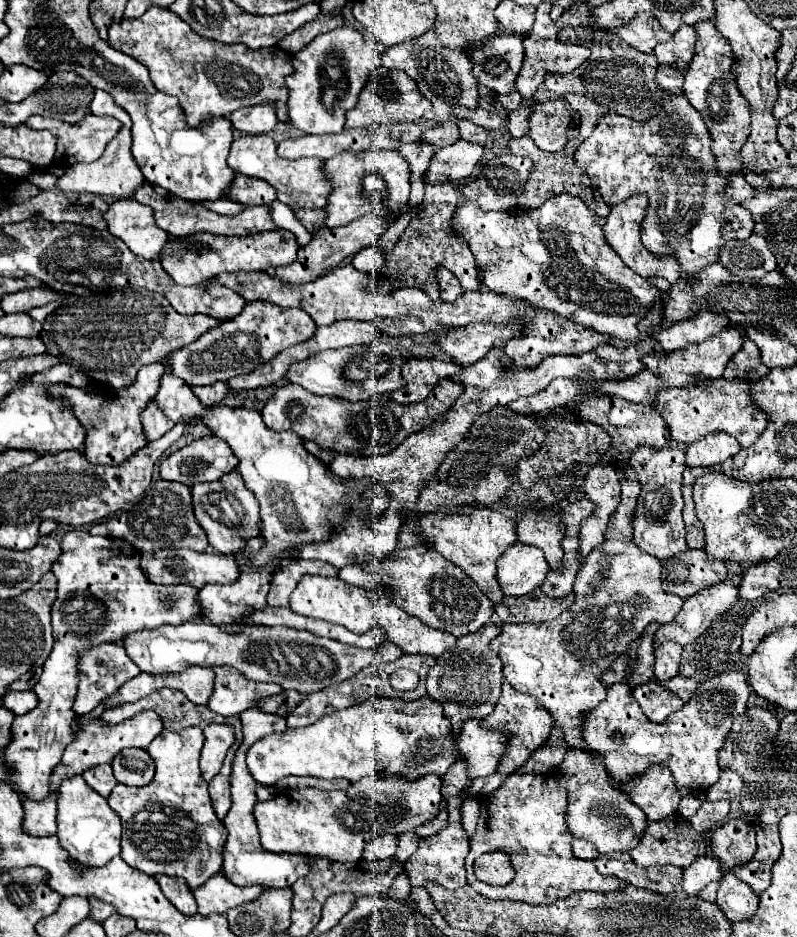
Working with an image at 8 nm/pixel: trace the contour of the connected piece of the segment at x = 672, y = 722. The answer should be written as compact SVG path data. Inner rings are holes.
M732 669L702 681L682 710L672 713L660 725L642 715L640 706L632 697L632 689L626 683L614 683L606 689L606 699L600 701L600 705L582 713L580 735L592 749L598 749L602 757L606 757L606 771L614 789L620 791L620 783L628 783L628 779L642 775L648 767L660 765L672 771L678 793L686 797L692 791L706 791L716 783L720 775L718 749L732 727L732 719L746 711L748 691L746 673L742 669ZM614 731L622 733L622 741L612 741Z

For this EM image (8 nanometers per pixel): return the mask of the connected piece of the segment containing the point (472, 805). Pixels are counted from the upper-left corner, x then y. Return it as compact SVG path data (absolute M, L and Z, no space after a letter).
M464 799L462 801L462 829L468 837L476 833L476 823L480 817L480 801L478 799Z

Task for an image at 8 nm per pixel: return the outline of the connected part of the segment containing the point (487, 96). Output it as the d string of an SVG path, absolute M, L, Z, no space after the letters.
M480 85L480 107L476 111L456 111L456 115L464 115L476 125L482 125L490 131L502 129L506 115L520 105L520 95L510 93L510 95L496 95L494 91L488 91L486 87Z

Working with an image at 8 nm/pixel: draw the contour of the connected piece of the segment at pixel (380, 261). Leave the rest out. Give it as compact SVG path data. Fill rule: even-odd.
M366 247L366 249L362 249L360 253L354 255L352 265L356 269L360 269L360 271L370 273L370 271L376 271L376 269L380 269L384 265L384 255L376 247Z

